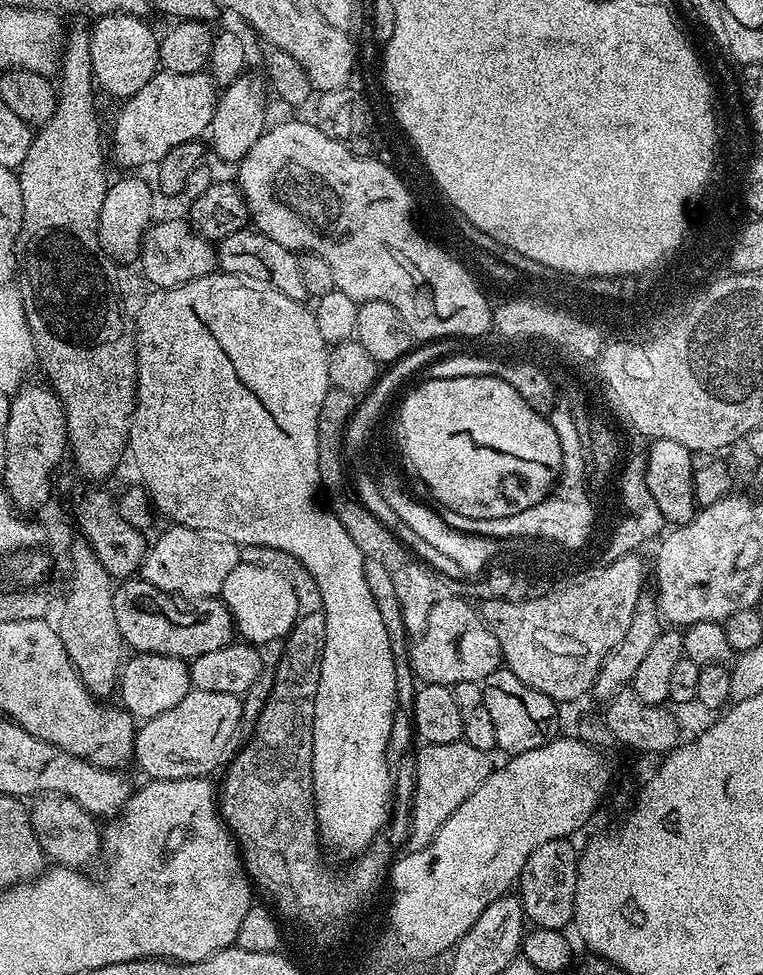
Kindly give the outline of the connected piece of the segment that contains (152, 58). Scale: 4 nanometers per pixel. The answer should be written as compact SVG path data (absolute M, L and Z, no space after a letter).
M115 12L101 16L91 25L90 58L92 75L101 93L127 98L138 94L160 68L160 42L147 19Z

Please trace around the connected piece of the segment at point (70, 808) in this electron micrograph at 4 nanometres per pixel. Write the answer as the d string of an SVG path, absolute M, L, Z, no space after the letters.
M57 792L37 795L31 801L30 815L38 842L44 847L45 857L49 861L65 868L84 870L95 856L97 859L101 855L101 825L97 817L90 815L82 806L78 806L74 798L60 796Z

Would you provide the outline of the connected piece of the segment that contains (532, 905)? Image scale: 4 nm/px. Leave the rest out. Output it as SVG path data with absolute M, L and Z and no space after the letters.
M568 838L542 842L542 846L538 846L530 858L526 858L526 866L522 866L520 871L518 895L529 925L564 930L567 924L569 927L573 923L578 882L578 848L572 842Z

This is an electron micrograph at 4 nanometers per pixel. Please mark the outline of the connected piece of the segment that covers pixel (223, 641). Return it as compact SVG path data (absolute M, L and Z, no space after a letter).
M124 578L115 585L114 618L125 645L133 653L166 654L190 662L194 657L210 654L210 650L218 650L234 640L232 615L223 600L181 602L139 578Z

